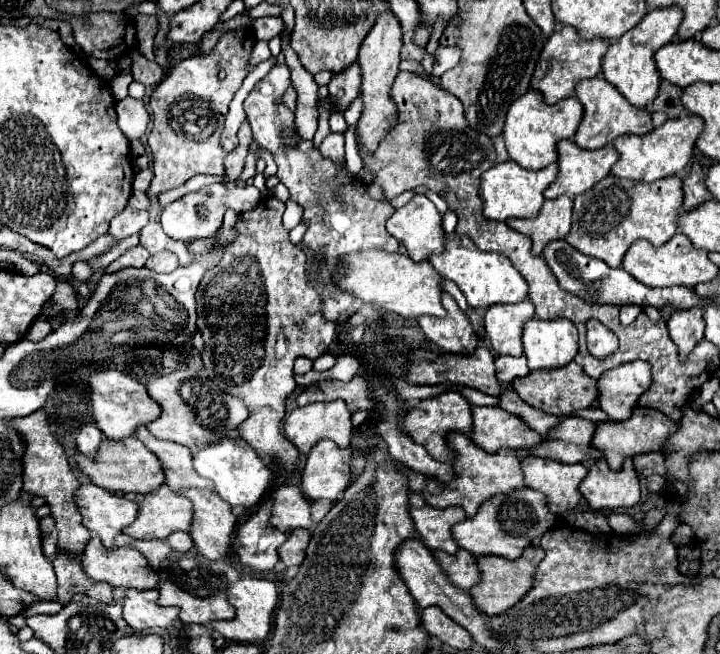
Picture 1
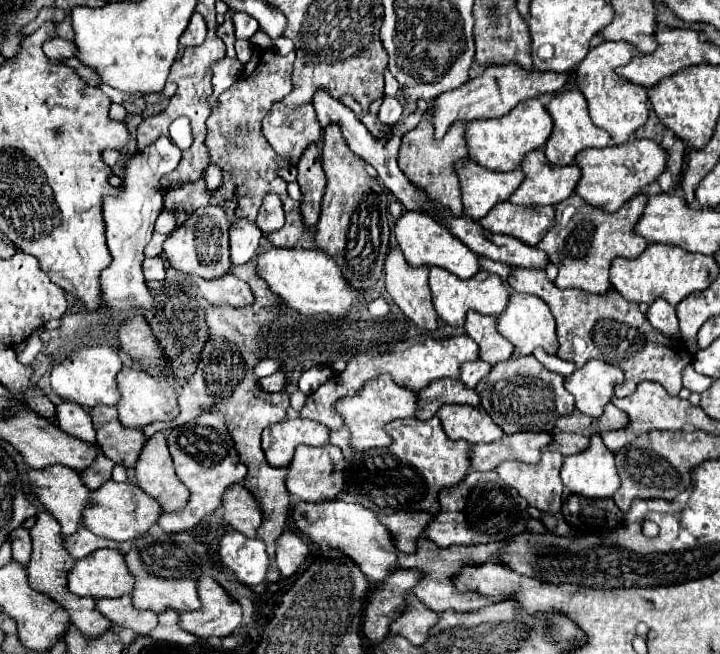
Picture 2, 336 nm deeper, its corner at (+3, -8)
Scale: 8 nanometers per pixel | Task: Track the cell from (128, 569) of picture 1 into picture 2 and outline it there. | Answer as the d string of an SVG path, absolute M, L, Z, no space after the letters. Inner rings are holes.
M98 549L76 561L68 573L68 589L78 597L120 597L130 595L132 577L124 557L116 549Z

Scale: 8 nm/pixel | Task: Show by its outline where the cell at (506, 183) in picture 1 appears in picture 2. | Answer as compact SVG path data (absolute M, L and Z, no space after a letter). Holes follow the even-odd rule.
M470 159L458 161L454 169L460 179L464 215L474 221L482 219L494 205L508 201L508 197L518 189L524 179L524 173L520 169L496 173L476 165Z

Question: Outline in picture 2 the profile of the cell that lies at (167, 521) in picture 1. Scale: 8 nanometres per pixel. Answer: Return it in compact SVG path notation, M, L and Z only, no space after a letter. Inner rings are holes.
M110 479L102 487L90 493L90 505L82 511L82 523L94 535L100 535L112 541L128 541L134 537L142 537L150 529L150 525L158 521L160 513L162 513L162 507L158 505L158 501L148 497L138 485L116 483Z

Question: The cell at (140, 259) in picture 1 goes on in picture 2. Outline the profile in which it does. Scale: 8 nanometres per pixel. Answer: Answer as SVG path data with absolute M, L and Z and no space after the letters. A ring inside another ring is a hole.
M154 233L154 237L152 237L152 241L148 243L148 247L146 247L146 255L148 257L154 257L154 255L160 255L164 249L162 249L162 243L166 241L166 237L168 235L162 235L162 233Z

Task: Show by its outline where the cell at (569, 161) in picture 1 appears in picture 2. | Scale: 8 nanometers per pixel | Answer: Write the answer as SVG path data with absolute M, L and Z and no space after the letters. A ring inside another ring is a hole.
M542 149L526 153L520 169L524 171L524 181L508 199L514 205L558 205L574 193L580 177L576 165L550 165Z

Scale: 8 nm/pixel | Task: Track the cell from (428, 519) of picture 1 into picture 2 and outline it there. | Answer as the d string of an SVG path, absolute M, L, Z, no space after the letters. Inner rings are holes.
M410 511L410 513L394 513L394 515L380 515L380 523L390 529L394 537L394 545L402 553L414 553L416 551L416 539L424 531L424 527L430 523L432 515L422 511Z

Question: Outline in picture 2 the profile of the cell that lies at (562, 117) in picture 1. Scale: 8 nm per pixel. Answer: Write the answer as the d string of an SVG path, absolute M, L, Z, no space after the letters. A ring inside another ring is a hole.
M528 99L518 103L508 115L498 119L480 119L470 121L464 131L468 157L490 169L490 171L514 171L520 167L520 161L524 153L542 149L546 143L546 137L550 137L550 115L546 113L546 107L538 99Z

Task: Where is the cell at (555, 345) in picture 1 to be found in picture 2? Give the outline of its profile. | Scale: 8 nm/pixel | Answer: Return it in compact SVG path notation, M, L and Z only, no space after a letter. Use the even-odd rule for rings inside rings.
M512 291L506 309L498 315L498 331L514 345L514 349L520 355L530 355L536 347L544 347L552 355L558 349L554 317L552 317L548 305L540 297L534 297L534 295Z

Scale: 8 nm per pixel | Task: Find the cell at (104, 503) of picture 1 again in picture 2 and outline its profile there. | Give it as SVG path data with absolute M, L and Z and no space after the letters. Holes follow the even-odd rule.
M50 465L44 469L28 469L28 481L32 495L44 505L48 513L54 515L54 519L60 523L62 533L70 535L74 529L82 525L82 509L90 503L90 489L86 489L80 481L78 471L64 467L64 465Z

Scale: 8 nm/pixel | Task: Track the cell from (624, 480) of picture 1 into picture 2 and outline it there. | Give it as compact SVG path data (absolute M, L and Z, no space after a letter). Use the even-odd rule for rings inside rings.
M600 435L590 437L592 443L582 453L570 455L562 465L562 483L582 497L606 499L612 497L620 485L614 453L606 449Z

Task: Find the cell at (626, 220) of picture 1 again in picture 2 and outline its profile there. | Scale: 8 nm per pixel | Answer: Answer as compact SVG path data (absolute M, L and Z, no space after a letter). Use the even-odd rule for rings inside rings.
M638 193L626 201L618 211L608 213L586 205L578 195L564 199L556 207L556 225L542 237L536 249L544 251L548 259L558 267L554 285L558 289L582 289L592 295L602 295L610 287L610 263L616 257L634 259L646 249L646 241L632 233L638 217L646 207L646 195ZM568 209L568 213L564 211Z

